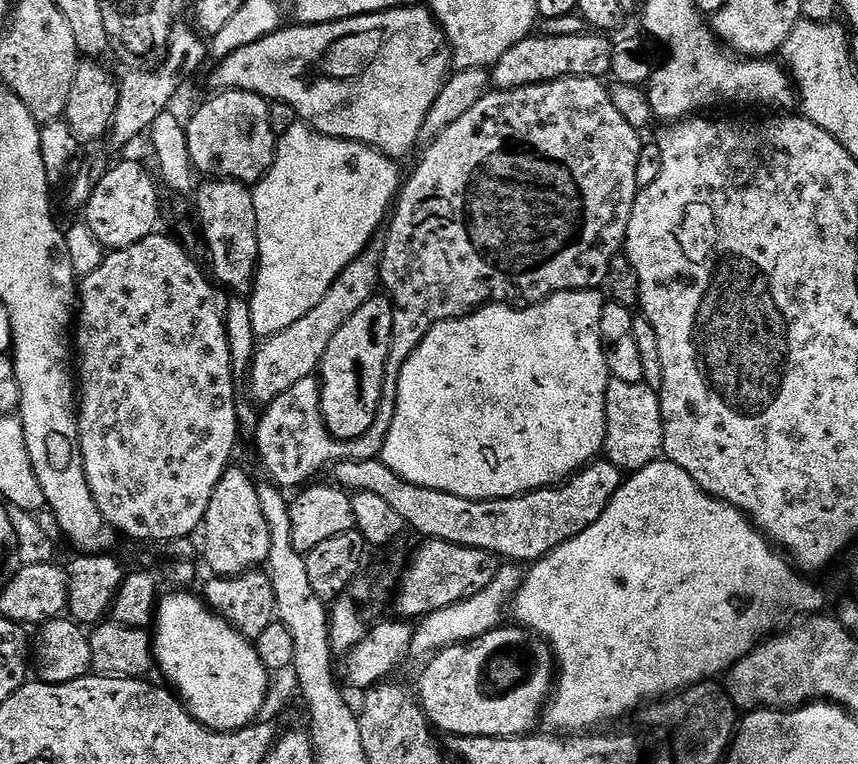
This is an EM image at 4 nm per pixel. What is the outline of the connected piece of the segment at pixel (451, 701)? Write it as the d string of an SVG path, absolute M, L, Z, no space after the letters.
M516 626L491 631L484 640L451 644L431 657L416 680L415 699L421 713L437 733L448 736L523 736L533 731L532 723L554 682L554 657L543 639L532 638L520 648L521 629Z

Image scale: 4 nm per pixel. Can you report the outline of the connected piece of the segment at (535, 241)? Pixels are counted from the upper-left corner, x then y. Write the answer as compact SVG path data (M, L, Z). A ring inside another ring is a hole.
M567 76L541 84L531 84L521 88L502 88L490 90L462 118L456 122L450 122L446 130L442 130L436 138L427 145L428 148L420 156L416 169L407 173L402 187L394 200L394 207L387 221L388 233L384 236L384 248L380 253L380 282L383 291L392 301L392 337L390 338L390 354L384 371L384 389L380 405L376 411L376 420L364 434L353 440L335 440L324 425L322 410L320 409L320 381L315 375L307 376L294 382L286 394L278 394L263 409L259 417L254 439L256 439L256 456L264 467L264 472L271 483L281 489L299 489L307 485L313 479L318 468L326 464L333 465L341 460L374 460L379 457L382 446L386 442L386 434L390 430L390 422L394 418L396 409L396 377L399 376L402 366L410 358L410 354L422 342L429 328L441 320L450 320L459 316L465 316L473 309L481 308L493 302L517 302L522 300L525 305L538 304L545 296L553 296L555 292L582 292L596 290L601 287L606 278L606 270L610 266L613 256L623 249L626 230L630 222L632 207L636 201L638 185L636 171L638 170L638 154L642 147L641 133L618 110L614 110L611 91L604 88L605 81L595 76Z

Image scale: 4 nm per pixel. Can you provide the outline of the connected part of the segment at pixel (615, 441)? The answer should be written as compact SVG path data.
M614 379L608 381L608 389L604 395L606 430L602 452L615 468L644 470L661 455L664 423L660 397L655 387L647 386L652 387L644 382L622 382Z

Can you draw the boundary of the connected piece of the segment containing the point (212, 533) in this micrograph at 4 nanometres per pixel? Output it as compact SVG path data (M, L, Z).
M229 466L222 474L202 525L204 560L217 577L240 576L249 570L259 569L270 554L270 526L266 526L266 517L262 514L257 481L252 481L236 467Z

